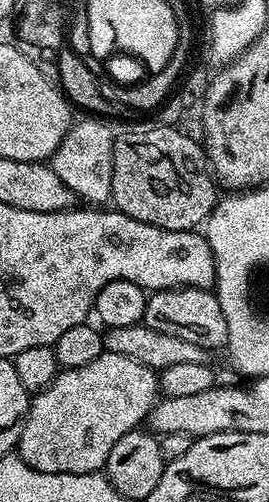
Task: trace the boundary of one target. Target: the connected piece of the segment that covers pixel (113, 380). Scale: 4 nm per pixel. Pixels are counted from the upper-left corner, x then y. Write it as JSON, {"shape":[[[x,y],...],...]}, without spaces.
{"shape":[[[106,350],[93,358],[93,362],[85,362],[85,366],[62,369],[47,387],[30,397],[17,454],[29,466],[33,466],[33,470],[41,470],[45,474],[89,474],[100,471],[107,463],[109,450],[113,450],[113,442],[140,425],[137,423],[142,419],[144,421],[155,407],[160,395],[155,376],[152,369],[133,362],[133,358]]]}

